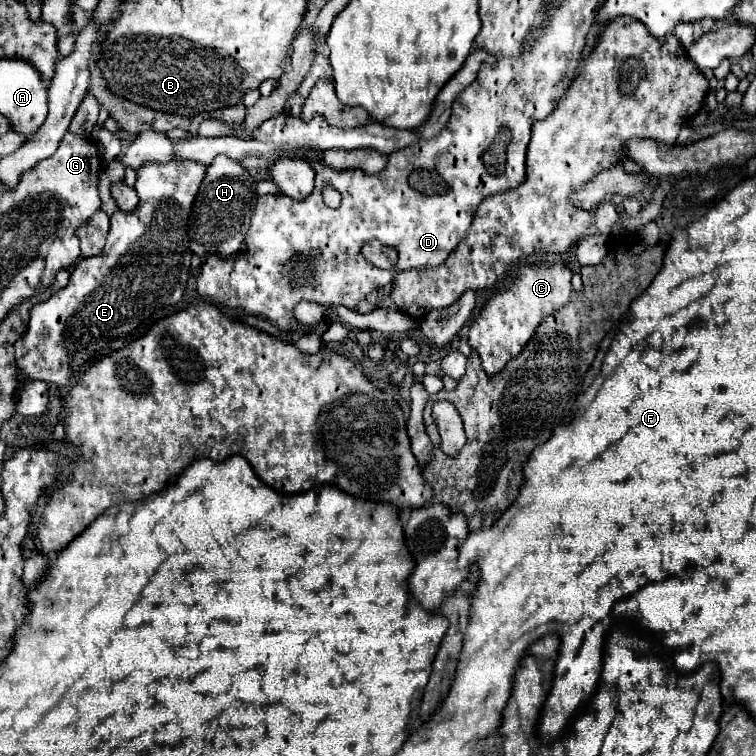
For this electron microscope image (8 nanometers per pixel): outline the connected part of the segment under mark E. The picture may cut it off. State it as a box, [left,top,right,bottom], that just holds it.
[16,160,206,386]

